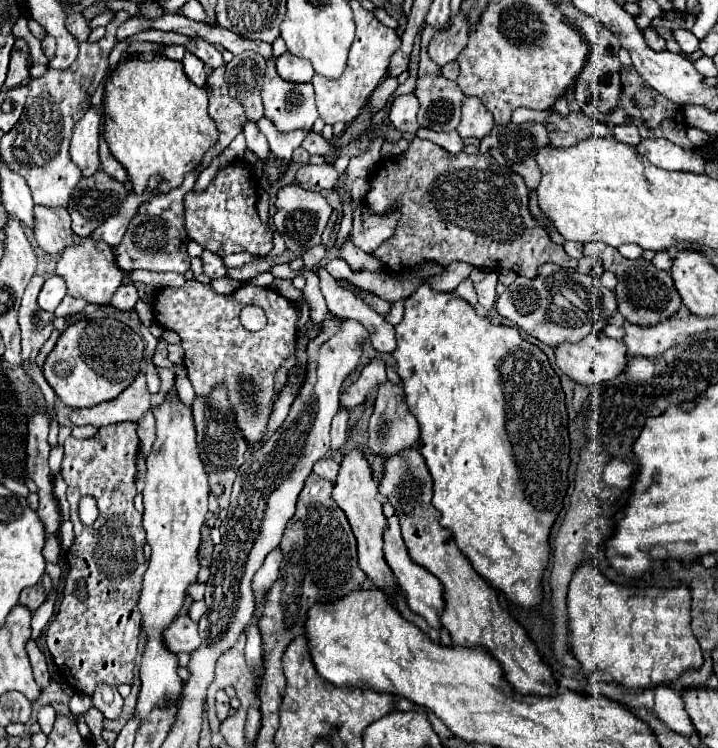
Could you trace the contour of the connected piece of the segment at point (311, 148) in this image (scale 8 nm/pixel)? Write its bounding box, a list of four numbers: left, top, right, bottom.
[302,133,340,155]

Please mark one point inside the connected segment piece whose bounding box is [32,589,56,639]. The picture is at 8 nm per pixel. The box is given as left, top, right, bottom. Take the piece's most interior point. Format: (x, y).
(40, 617)

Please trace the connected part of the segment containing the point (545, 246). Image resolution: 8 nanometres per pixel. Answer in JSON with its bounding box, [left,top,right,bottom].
[364,139,578,277]

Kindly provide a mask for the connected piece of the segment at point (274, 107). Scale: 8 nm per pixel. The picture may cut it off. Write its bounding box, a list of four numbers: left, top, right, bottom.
[262,59,318,133]

